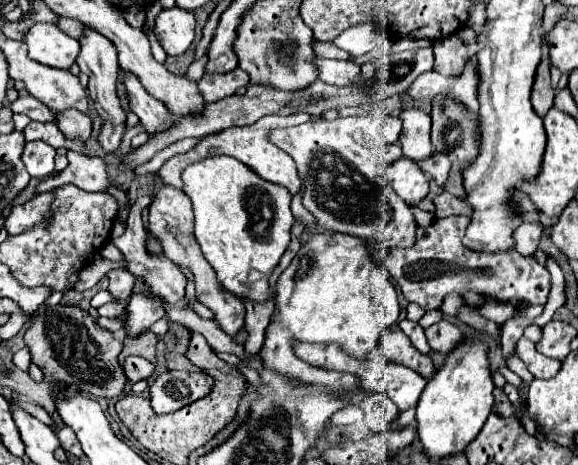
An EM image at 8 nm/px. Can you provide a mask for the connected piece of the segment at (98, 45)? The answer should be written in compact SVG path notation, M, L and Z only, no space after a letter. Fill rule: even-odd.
M85 27L85 33L79 39L79 43L81 43L81 53L77 57L77 65L81 67L81 71L85 75L89 75L89 85L87 85L89 99L93 101L95 113L101 117L101 131L99 131L97 141L105 153L115 153L121 145L121 139L125 133L125 121L127 121L127 115L121 109L119 97L115 93L115 85L117 85L117 77L119 77L117 51L115 51L115 45L111 45L111 41L107 37L91 31L89 27Z

